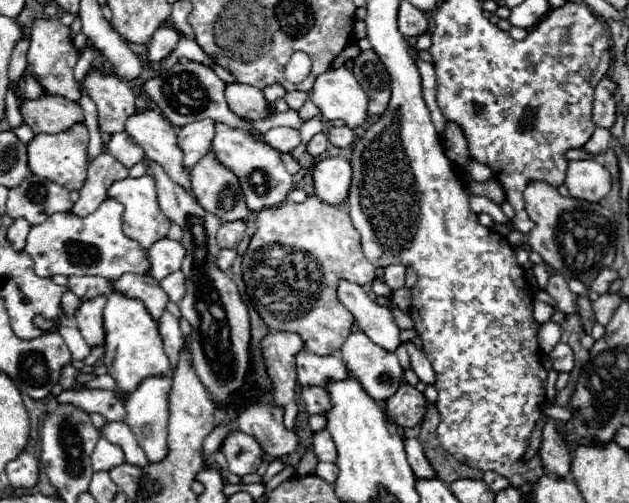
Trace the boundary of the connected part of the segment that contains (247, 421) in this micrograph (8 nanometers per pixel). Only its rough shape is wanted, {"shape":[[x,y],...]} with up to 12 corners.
{"shape":[[280,407],[240,409],[234,425],[276,459],[298,447],[284,427]]}

